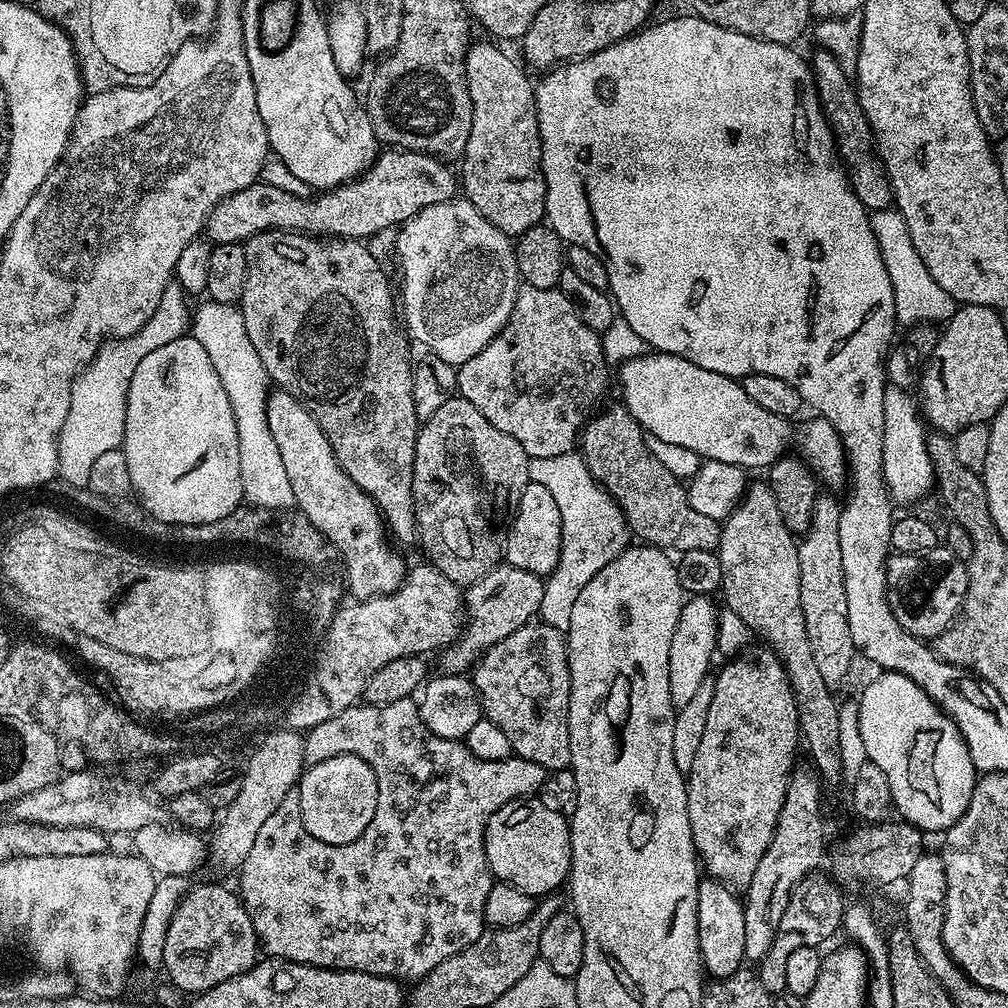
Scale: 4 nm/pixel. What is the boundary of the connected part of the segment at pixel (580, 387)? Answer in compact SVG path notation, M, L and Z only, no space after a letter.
M527 286L517 287L514 306L510 310L510 318L504 323L504 329L485 348L478 350L478 354L474 354L474 358L470 358L456 368L456 386L459 395L463 396L466 402L470 402L470 406L477 408L478 414L482 414L482 418L486 418L486 422L490 422L490 426L502 430L502 434L510 434L510 438L514 438L514 442L518 442L518 446L522 446L522 450L526 450L529 458L554 458L558 454L566 454L577 447L584 425L601 407L600 399L603 398L604 391L608 388L610 365L604 356L600 338L601 333L590 330L590 326L586 326L586 322L582 322L582 318L578 318L578 310L572 303L572 299L561 292L559 287L547 288L546 290Z

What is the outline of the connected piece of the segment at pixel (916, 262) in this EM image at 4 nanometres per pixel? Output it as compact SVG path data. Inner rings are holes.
M889 206L872 212L870 216L874 238L878 238L878 250L882 250L882 262L886 262L886 274L890 274L890 286L894 292L894 310L897 325L915 326L917 324L932 324L940 320L946 322L956 313L958 301L930 275L926 270L926 262L914 250L914 242L910 242L910 230L906 230L906 222L900 217L895 207Z

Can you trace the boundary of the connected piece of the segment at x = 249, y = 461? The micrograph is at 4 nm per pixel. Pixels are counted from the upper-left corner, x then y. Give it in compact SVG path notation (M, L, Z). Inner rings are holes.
M205 299L203 303L192 320L190 334L202 342L206 354L210 354L210 362L214 370L218 370L218 378L222 378L226 398L230 398L234 426L238 426L238 462L244 472L245 488L248 489L248 495L261 504L288 504L294 498L294 490L286 478L282 458L278 455L278 445L270 435L270 426L266 422L270 391L268 371L258 358L258 350L254 350L254 342L250 342L250 334L246 334L239 307L210 299Z

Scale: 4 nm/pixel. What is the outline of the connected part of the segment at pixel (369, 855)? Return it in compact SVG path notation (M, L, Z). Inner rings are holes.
M409 698L379 706L360 707L347 708L342 714L311 728L304 741L304 762L305 765L308 765L315 762L316 759L326 760L333 753L348 753L351 758L356 758L358 762L366 764L366 768L370 770L370 774L374 778L378 798L370 826L363 831L363 835L360 835L359 839L355 840L355 843L330 846L329 843L322 842L321 839L316 839L314 834L310 834L308 823L301 813L301 799L299 798L301 791L299 787L291 788L286 794L286 798L282 798L278 810L274 810L274 814L270 814L270 818L266 818L262 830L258 830L258 838L254 838L254 846L250 846L250 854L246 854L246 858L240 863L238 895L245 910L250 914L250 922L256 931L259 947L263 951L265 948L268 951L265 953L269 957L278 960L293 960L315 968L348 968L351 972L365 972L375 976L395 977L401 982L415 982L427 976L430 970L434 970L434 966L438 966L438 962L442 962L446 958L458 954L466 946L470 946L470 942L477 940L486 931L484 907L486 906L486 894L490 894L494 877L492 871L488 869L484 853L484 828L490 817L499 808L506 806L506 802L523 800L539 793L544 786L546 769L534 762L519 758L509 758L498 762L483 760L472 753L467 743L431 735L427 726L422 722L415 699Z

